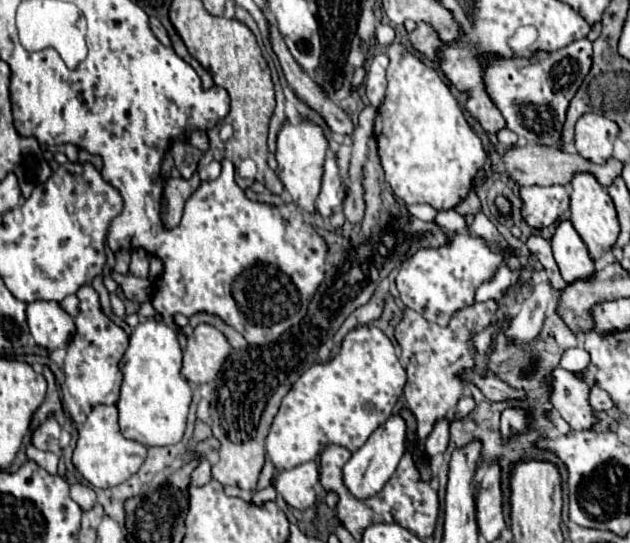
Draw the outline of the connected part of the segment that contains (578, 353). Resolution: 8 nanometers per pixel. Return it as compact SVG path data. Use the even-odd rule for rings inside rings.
M577 346L577 348L567 350L567 354L563 354L559 366L577 374L577 372L583 372L589 366L589 362L591 362L589 352L583 346Z

